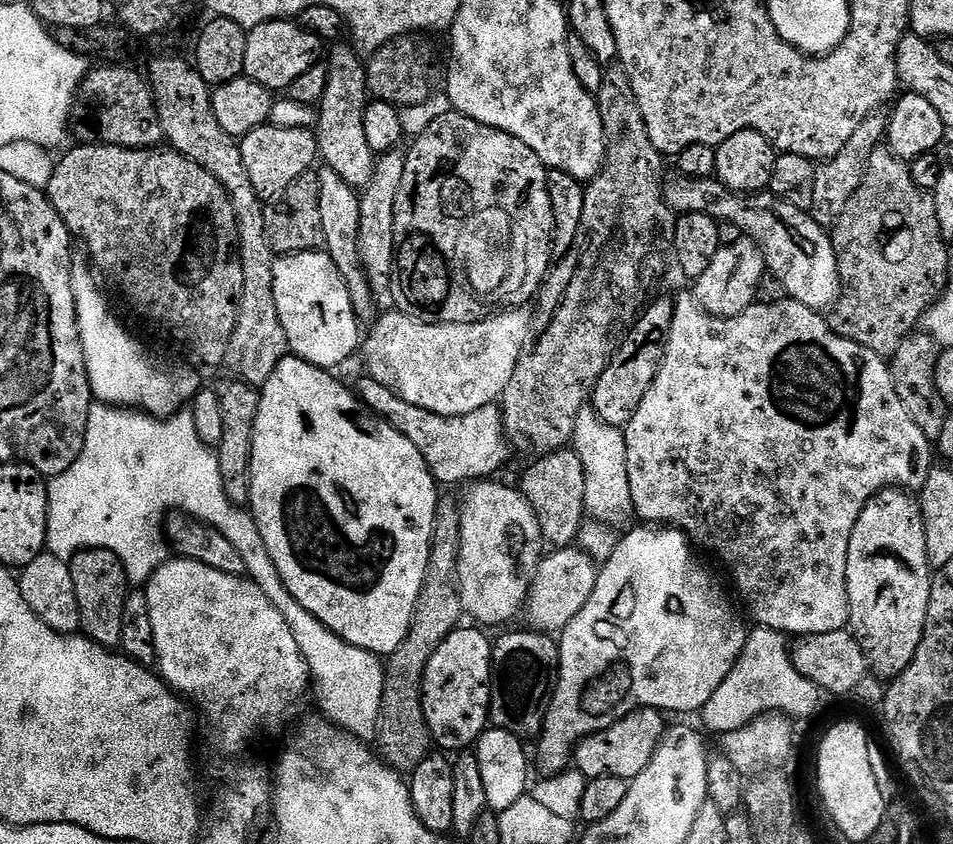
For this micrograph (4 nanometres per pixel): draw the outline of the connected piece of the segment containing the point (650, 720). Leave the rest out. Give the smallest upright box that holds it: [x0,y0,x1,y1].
[574,710,666,782]

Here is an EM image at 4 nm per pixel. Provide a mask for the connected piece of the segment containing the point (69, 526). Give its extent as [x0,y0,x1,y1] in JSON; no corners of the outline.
[47,402,305,625]

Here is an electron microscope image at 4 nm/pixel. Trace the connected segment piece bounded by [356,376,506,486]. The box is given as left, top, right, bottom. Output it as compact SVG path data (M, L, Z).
M369 376L362 377L363 379L359 382L358 388L356 387L356 394L358 398L361 400L362 404L370 411L372 414L378 416L379 418L383 419L390 425L392 425L398 432L404 434L422 452L425 460L427 460L427 463L429 464L429 470L431 470L431 474L433 475L433 478L436 480L436 482L439 485L445 486L456 484L455 486L472 482L475 480L484 480L490 477L493 477L495 474L494 472L498 471L503 462L504 462L504 444L506 448L506 442L503 435L503 419L501 416L501 413L499 412L499 409L497 407L494 407L493 405L488 405L487 407L483 408L482 410L478 410L474 413L474 415L466 415L466 416L438 416L434 415L434 413L430 411L424 411L421 407L411 406L408 402L403 402L401 399L399 399L392 391L387 390L386 386L382 386L381 383L373 379Z

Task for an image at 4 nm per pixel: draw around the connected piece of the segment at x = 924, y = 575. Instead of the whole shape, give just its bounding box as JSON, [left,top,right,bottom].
[846,488,934,678]

